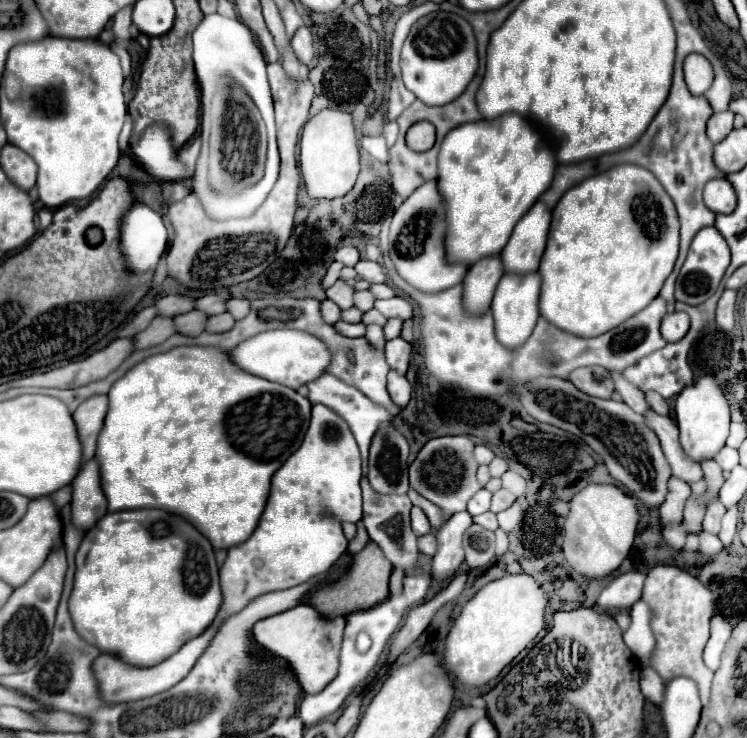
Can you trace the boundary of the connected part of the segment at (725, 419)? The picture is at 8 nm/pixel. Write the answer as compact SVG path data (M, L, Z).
M710 376L698 378L694 384L690 384L678 394L674 412L676 412L676 422L680 428L682 452L694 462L712 460L720 452L720 448L726 444L728 424L730 424L730 406L720 386Z

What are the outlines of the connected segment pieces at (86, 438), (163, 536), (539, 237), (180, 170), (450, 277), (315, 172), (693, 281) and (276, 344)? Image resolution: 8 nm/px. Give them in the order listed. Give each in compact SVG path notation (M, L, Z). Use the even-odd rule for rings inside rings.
M92 396L84 404L76 408L74 424L78 430L78 440L82 444L82 462L84 466L88 460L92 460L96 450L96 436L104 422L104 412L108 410L108 398L106 396Z
M164 510L108 512L86 532L76 552L74 588L68 610L78 636L104 654L114 654L130 666L150 668L178 652L188 640L200 636L214 622L222 606L222 590L214 550L192 524ZM188 562L192 588L184 586L182 566Z
M536 202L516 224L508 244L500 252L504 274L530 274L538 270L546 248L548 228L550 210L546 204Z
M152 126L148 128L138 144L132 146L138 162L160 180L180 180L186 178L186 168L178 160L172 144L168 128Z
M436 180L422 184L416 192L412 192L400 204L400 208L396 208L396 212L392 216L392 224L390 224L388 256L390 256L396 272L400 274L400 278L404 278L412 288L416 288L420 292L442 292L444 288L452 288L462 282L464 272L468 268L464 268L464 264L448 264L444 260L444 206L440 204L440 196L436 192Z
M326 108L318 112L306 126L300 138L300 172L310 198L340 198L348 194L356 182L358 146L352 116L348 112Z
M714 226L702 228L694 236L690 250L688 250L688 256L680 268L680 274L676 280L676 300L690 304L690 306L698 306L704 300L708 300L716 292L728 264L730 264L730 248L728 248L724 236Z
M266 330L260 332L232 350L228 350L230 362L234 362L244 372L250 372L254 376L284 384L288 388L300 388L302 384L316 380L326 366L328 366L328 348L324 348L324 342L316 336L308 336L308 332L296 332L296 330Z

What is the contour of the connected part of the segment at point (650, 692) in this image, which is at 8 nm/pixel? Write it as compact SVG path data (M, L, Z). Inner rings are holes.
M642 668L642 672L640 672L640 686L642 686L642 694L650 702L654 702L658 706L660 700L662 700L664 680L660 680L660 676L652 668Z

